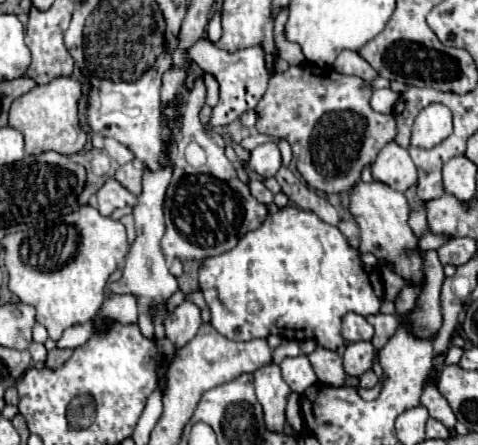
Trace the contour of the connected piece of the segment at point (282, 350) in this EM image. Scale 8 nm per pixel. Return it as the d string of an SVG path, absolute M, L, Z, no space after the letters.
M283 341L277 349L275 349L275 355L273 355L273 363L281 363L285 357L297 357L301 351L299 351L299 343L297 341Z

